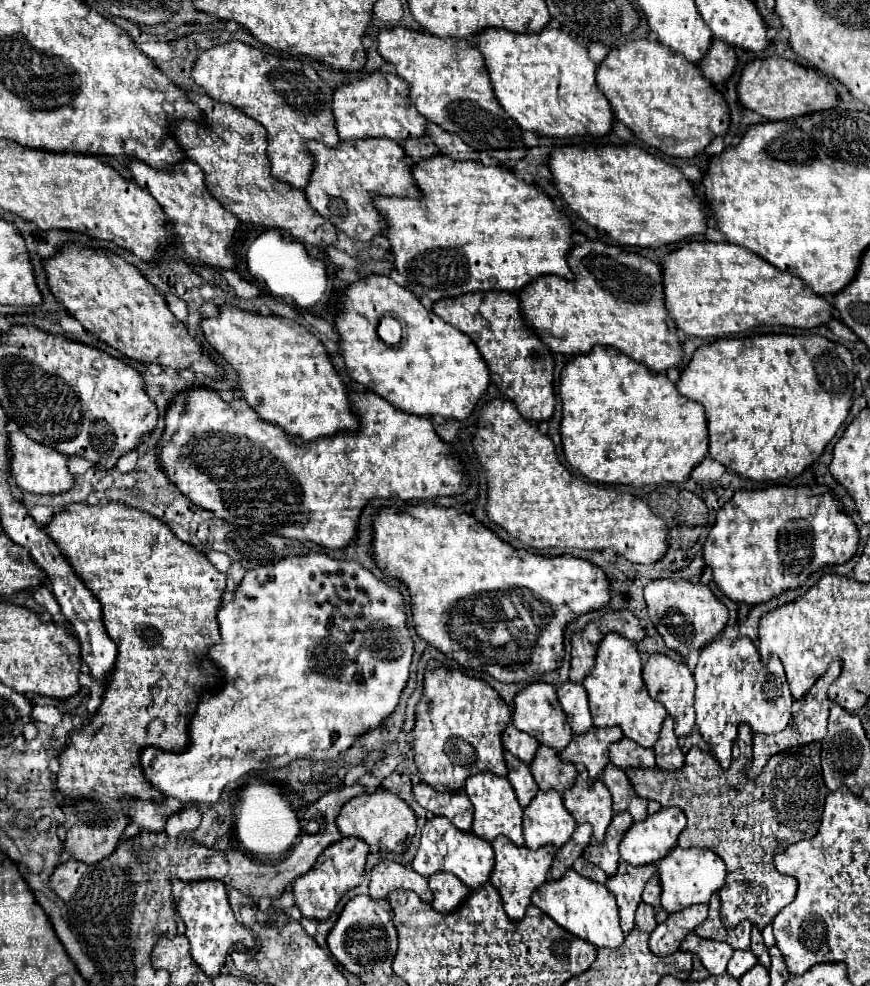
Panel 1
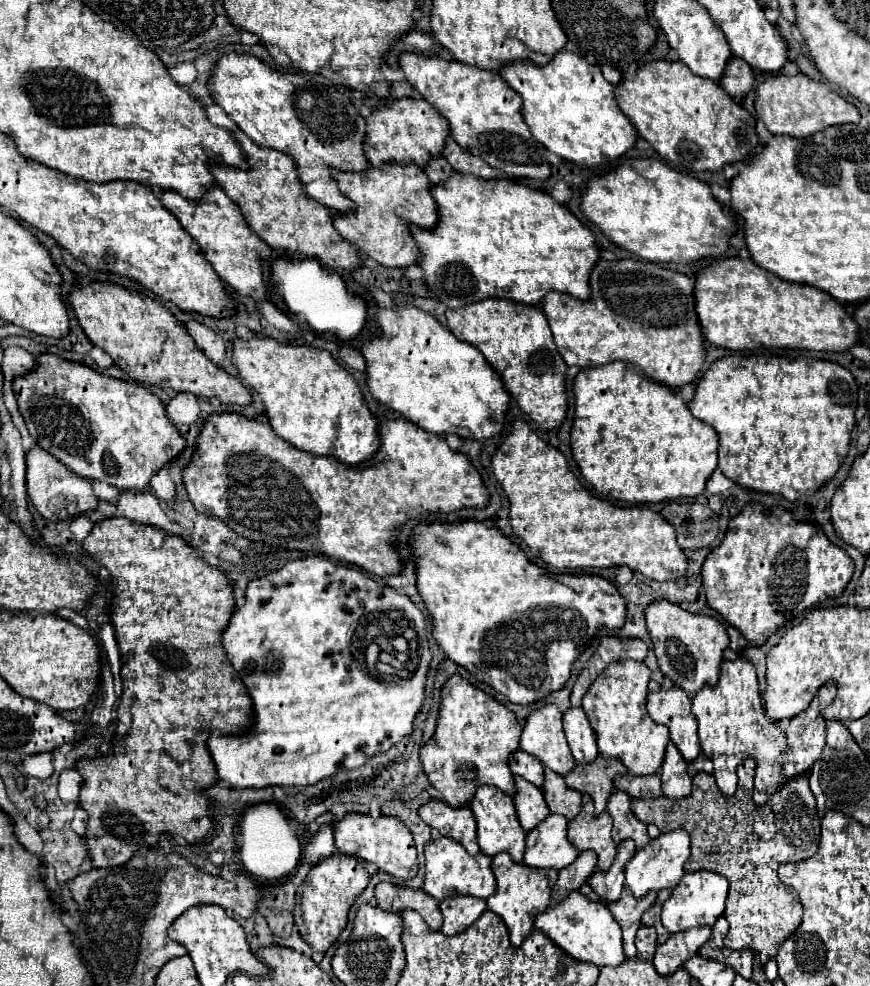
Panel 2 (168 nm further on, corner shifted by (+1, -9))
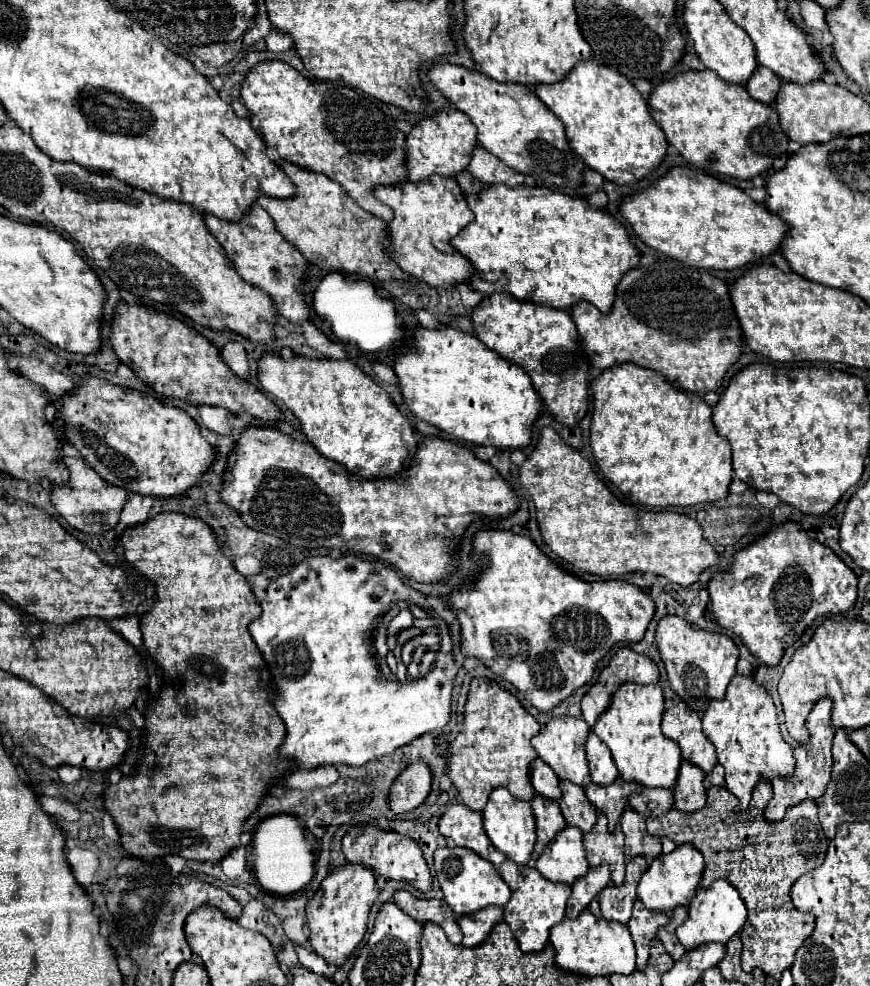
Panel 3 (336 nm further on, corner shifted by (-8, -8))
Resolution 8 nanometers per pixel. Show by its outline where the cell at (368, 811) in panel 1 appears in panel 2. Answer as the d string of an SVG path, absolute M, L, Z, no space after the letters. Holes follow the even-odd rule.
M348 813L342 821L336 821L334 825L334 841L340 853L376 863L380 871L386 871L398 879L412 879L418 871L412 833L398 817L380 815L378 819L374 819L372 815L364 815L364 813Z

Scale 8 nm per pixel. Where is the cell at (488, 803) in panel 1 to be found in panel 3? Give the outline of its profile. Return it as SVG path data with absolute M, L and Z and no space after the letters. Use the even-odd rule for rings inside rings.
M497 788L491 792L489 802L483 810L483 822L485 822L485 832L497 850L501 850L515 864L529 862L531 852L533 852L533 844L535 844L535 816L533 816L529 802L517 800L505 788Z

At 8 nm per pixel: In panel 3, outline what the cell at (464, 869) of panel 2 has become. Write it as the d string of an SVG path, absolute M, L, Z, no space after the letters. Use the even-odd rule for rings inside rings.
M437 848L435 850L435 872L439 886L445 894L445 902L451 906L455 914L475 914L487 906L505 906L511 898L511 890L505 880L499 876L497 868L477 856L467 848Z

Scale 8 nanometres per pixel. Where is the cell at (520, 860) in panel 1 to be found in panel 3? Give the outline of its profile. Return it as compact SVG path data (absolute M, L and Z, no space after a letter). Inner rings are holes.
M505 860L499 868L501 878L511 888L511 900L505 906L505 922L513 930L513 936L519 942L519 948L523 952L539 952L549 942L549 930L559 924L565 918L565 906L567 898L571 894L571 886L565 886L561 882L551 882L543 878L535 868L515 864L511 860Z

